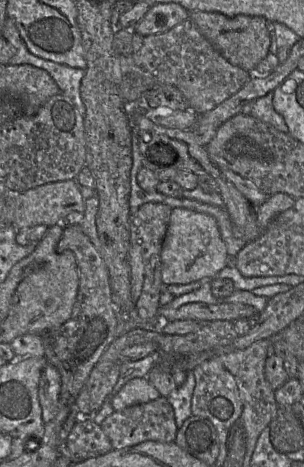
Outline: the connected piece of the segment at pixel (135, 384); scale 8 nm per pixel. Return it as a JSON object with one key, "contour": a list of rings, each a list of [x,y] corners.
{"contour":[[[147,377],[133,378],[111,396],[110,402],[113,409],[119,411],[129,406],[153,401],[158,397],[160,397],[160,393]]]}

